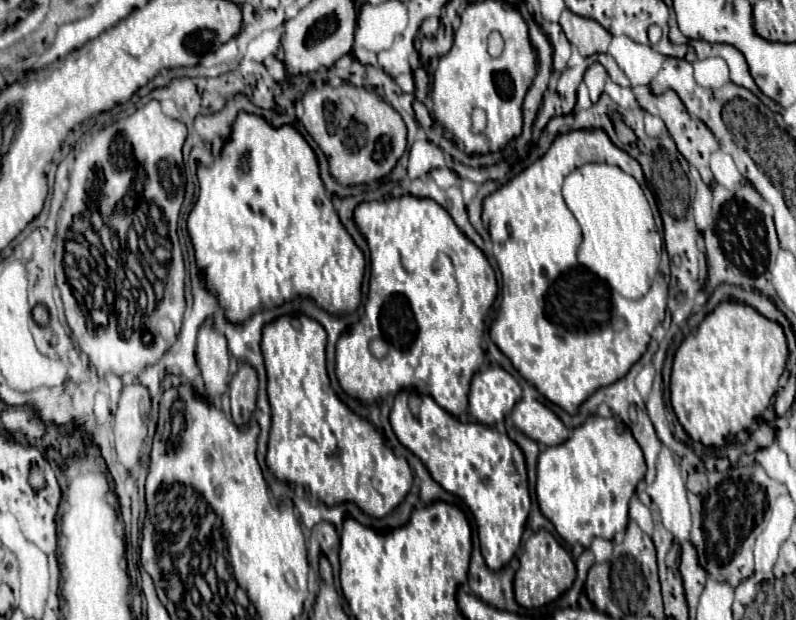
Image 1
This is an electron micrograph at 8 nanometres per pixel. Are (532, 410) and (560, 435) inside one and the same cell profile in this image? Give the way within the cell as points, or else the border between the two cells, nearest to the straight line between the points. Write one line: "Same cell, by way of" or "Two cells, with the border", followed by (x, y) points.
Same cell, by way of (556, 426)

